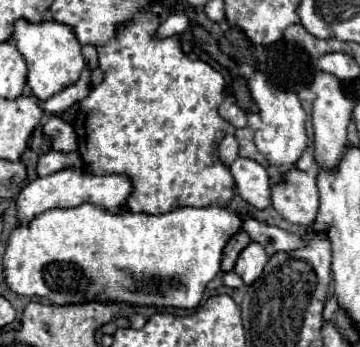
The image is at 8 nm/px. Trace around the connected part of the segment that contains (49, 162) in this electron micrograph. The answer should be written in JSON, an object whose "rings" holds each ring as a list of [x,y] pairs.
{"rings":[[[49,151],[39,157],[37,161],[37,175],[45,177],[55,171],[61,171],[65,167],[83,167],[83,161],[79,153],[59,153],[59,151]]]}

